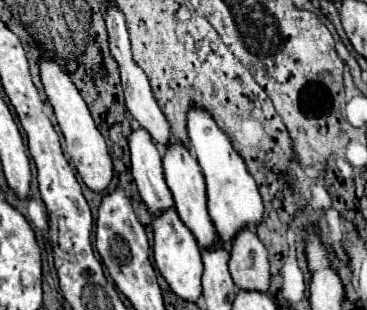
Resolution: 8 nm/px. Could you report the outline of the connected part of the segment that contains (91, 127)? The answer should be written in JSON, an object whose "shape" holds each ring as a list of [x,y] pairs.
{"shape":[[[43,59],[41,61],[41,81],[43,81],[43,87],[45,87],[47,99],[55,109],[57,123],[59,123],[61,133],[65,137],[67,155],[71,157],[77,173],[81,175],[83,183],[91,191],[103,191],[109,185],[111,177],[113,177],[113,163],[111,163],[111,155],[109,155],[109,149],[105,145],[105,139],[99,133],[97,125],[93,123],[93,117],[89,113],[87,103],[81,99],[77,87],[71,83],[67,73],[61,71],[59,63],[53,61],[53,59]]]}

